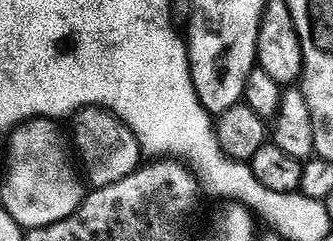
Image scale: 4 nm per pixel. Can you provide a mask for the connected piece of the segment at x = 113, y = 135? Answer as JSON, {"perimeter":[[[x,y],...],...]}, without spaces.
{"perimeter":[[[80,108],[70,117],[69,123],[71,123],[69,140],[73,145],[78,167],[92,189],[113,186],[113,182],[121,182],[121,178],[129,178],[129,174],[133,174],[141,166],[145,153],[140,148],[137,138],[131,133],[129,126],[121,123],[107,109]]]}

